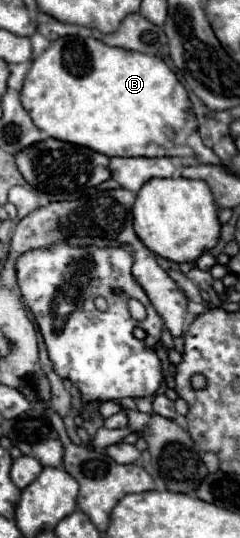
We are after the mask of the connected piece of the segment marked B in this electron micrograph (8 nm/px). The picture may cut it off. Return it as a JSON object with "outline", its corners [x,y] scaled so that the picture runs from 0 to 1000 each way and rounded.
{"outline":[[[388,69],[238,72],[138,110],[88,165],[88,188],[138,229],[204,255],[371,273],[446,292],[813,292],[804,299],[821,303],[929,307],[929,299],[871,273],[854,273],[829,255],[821,221],[771,162],[696,125],[696,117],[646,102],[513,95],[504,87],[438,84]]]}

